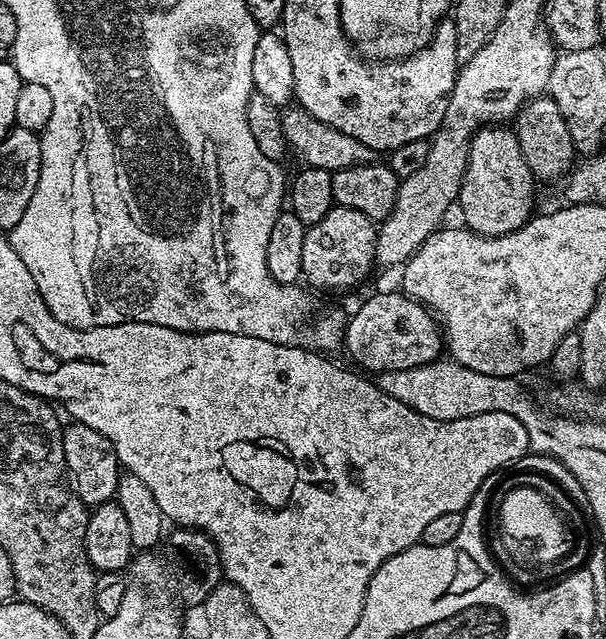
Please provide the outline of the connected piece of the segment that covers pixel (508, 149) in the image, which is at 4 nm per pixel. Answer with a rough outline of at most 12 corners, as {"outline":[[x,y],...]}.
{"outline":[[514,129],[473,136],[457,210],[486,238],[536,213]]}

